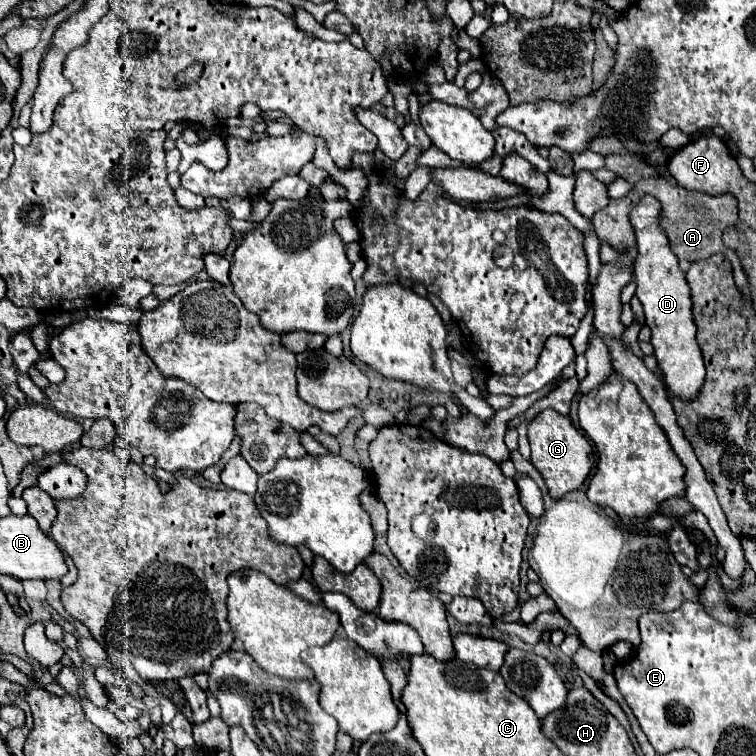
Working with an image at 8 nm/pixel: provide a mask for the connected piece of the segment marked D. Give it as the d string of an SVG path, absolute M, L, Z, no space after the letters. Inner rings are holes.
M644 196L630 212L630 222L638 238L638 256L634 260L634 280L638 284L636 296L644 306L646 324L652 330L650 344L654 346L654 356L658 360L658 370L662 374L660 378L666 384L666 390L684 402L692 402L702 392L706 370L696 342L697 327L692 320L692 302L686 274L680 270L678 258L672 254L668 238L658 226L658 214L658 202L652 196Z

